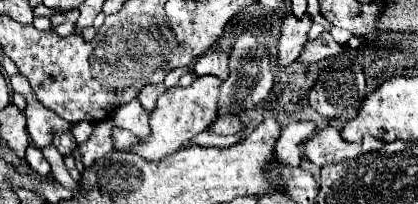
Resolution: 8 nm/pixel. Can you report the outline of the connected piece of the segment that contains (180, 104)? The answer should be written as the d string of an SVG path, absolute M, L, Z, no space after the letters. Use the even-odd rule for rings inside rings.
M197 76L191 86L171 86L167 92L157 100L155 110L149 116L151 122L151 138L149 142L141 142L131 152L137 152L145 160L159 160L161 156L177 152L181 146L189 146L189 140L209 128L215 118L217 96L219 96L221 80L213 76Z

